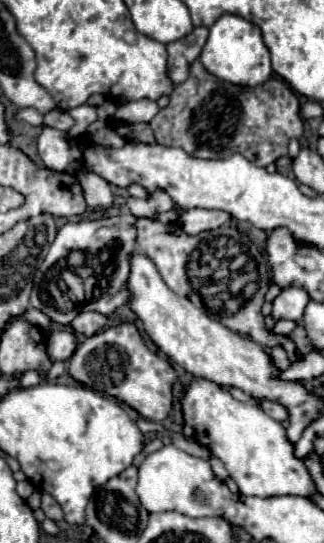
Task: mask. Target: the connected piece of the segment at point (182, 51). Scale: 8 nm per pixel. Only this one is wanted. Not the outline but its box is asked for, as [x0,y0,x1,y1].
[167,26,209,84]

